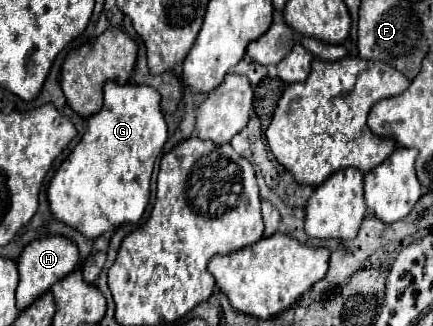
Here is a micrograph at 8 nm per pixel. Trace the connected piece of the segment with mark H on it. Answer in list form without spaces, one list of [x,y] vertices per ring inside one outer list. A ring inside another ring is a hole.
[[[45,236],[27,244],[17,260],[17,268],[21,274],[21,280],[17,286],[17,308],[25,310],[27,306],[31,306],[39,296],[49,292],[57,280],[71,274],[77,268],[77,262],[79,262],[77,246],[63,236]]]

